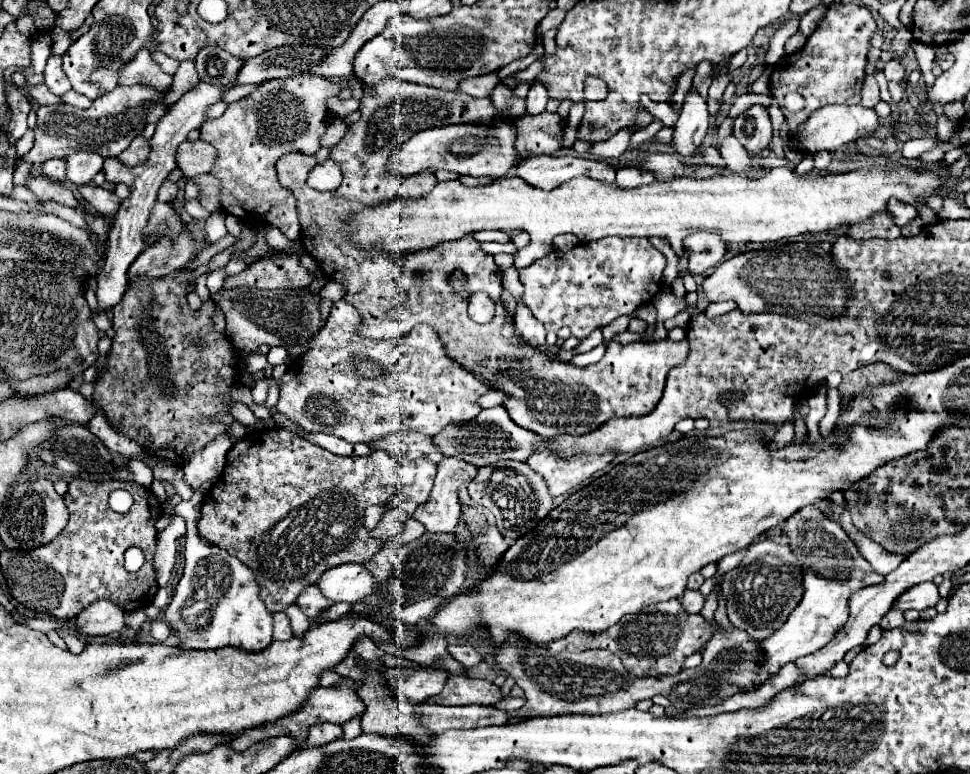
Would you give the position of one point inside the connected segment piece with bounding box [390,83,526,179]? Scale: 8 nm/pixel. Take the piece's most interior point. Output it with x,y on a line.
440,147

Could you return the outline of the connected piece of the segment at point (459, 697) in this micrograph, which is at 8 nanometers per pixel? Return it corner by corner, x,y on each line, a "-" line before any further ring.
450,675
444,691
436,695
436,699
428,699
428,703
438,705
468,705
470,697
480,697
480,703
492,705
504,699
502,689
486,679
472,679
472,677
458,677

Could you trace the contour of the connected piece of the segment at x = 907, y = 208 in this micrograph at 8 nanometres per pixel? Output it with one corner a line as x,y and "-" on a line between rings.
890,199
890,213
894,215
896,225
902,225
902,227
908,225
908,223
912,223
918,217
918,211
912,205
900,203
898,199

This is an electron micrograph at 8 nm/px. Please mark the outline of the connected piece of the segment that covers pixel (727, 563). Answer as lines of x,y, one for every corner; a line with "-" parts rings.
744,547
744,549
740,549
740,551
732,553
732,555
726,555
724,559
720,559
720,561
718,561
718,575
720,575
720,573
730,571
732,567
736,567
736,563
738,563
738,561
742,561
742,557
746,555
746,549
748,549
748,547

